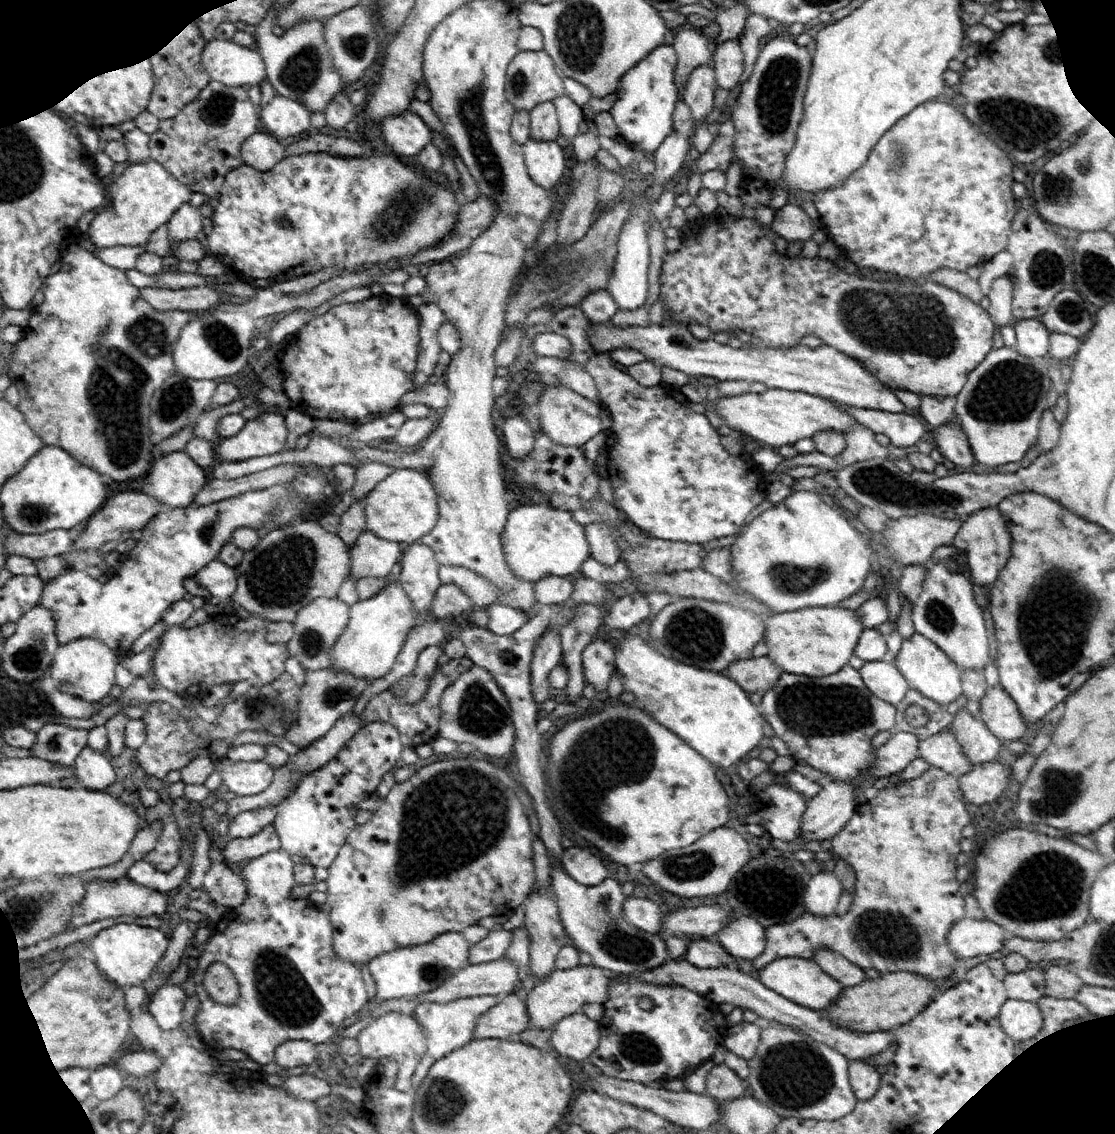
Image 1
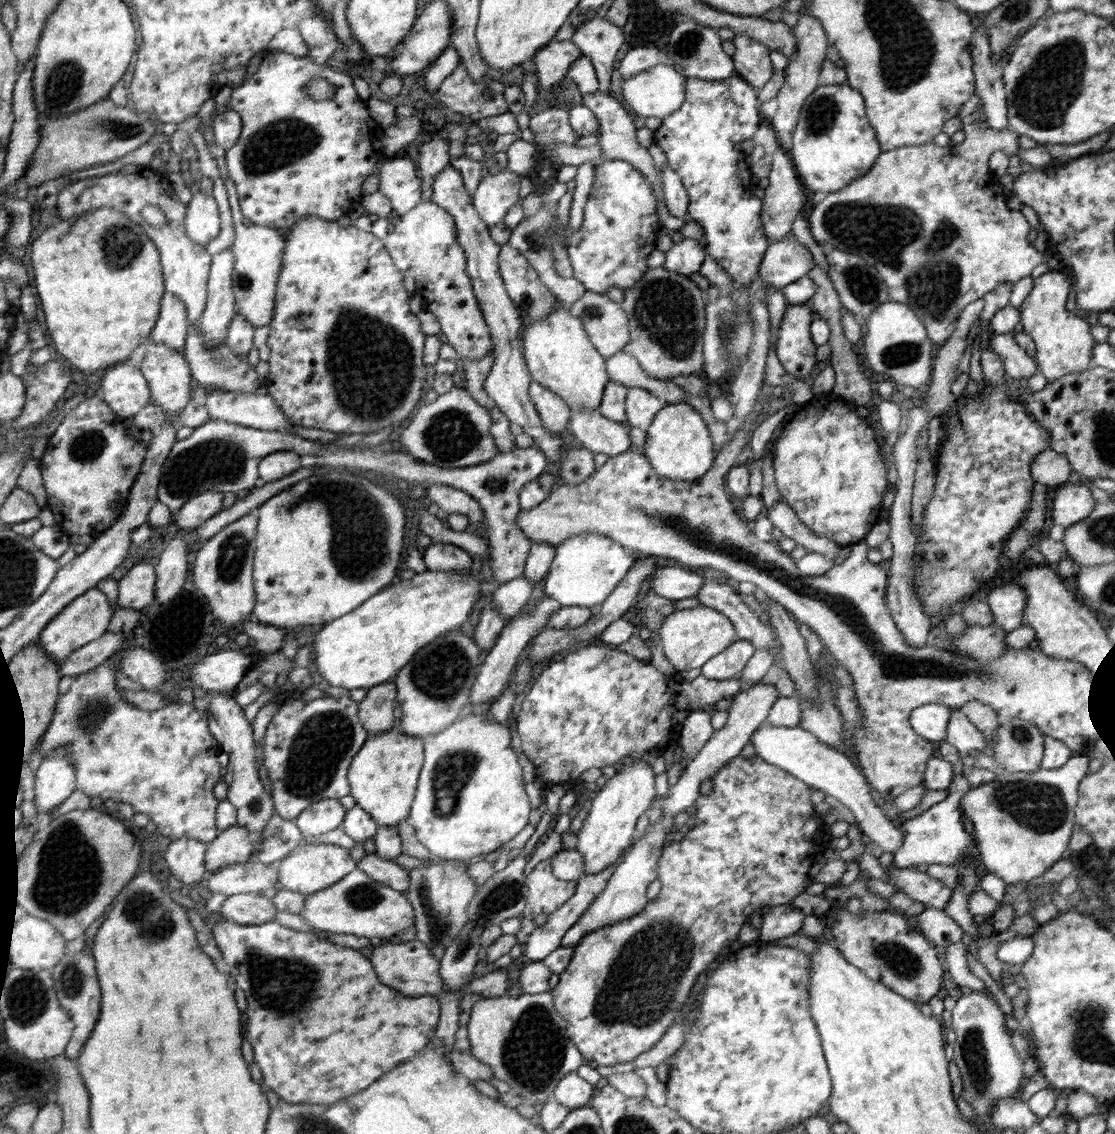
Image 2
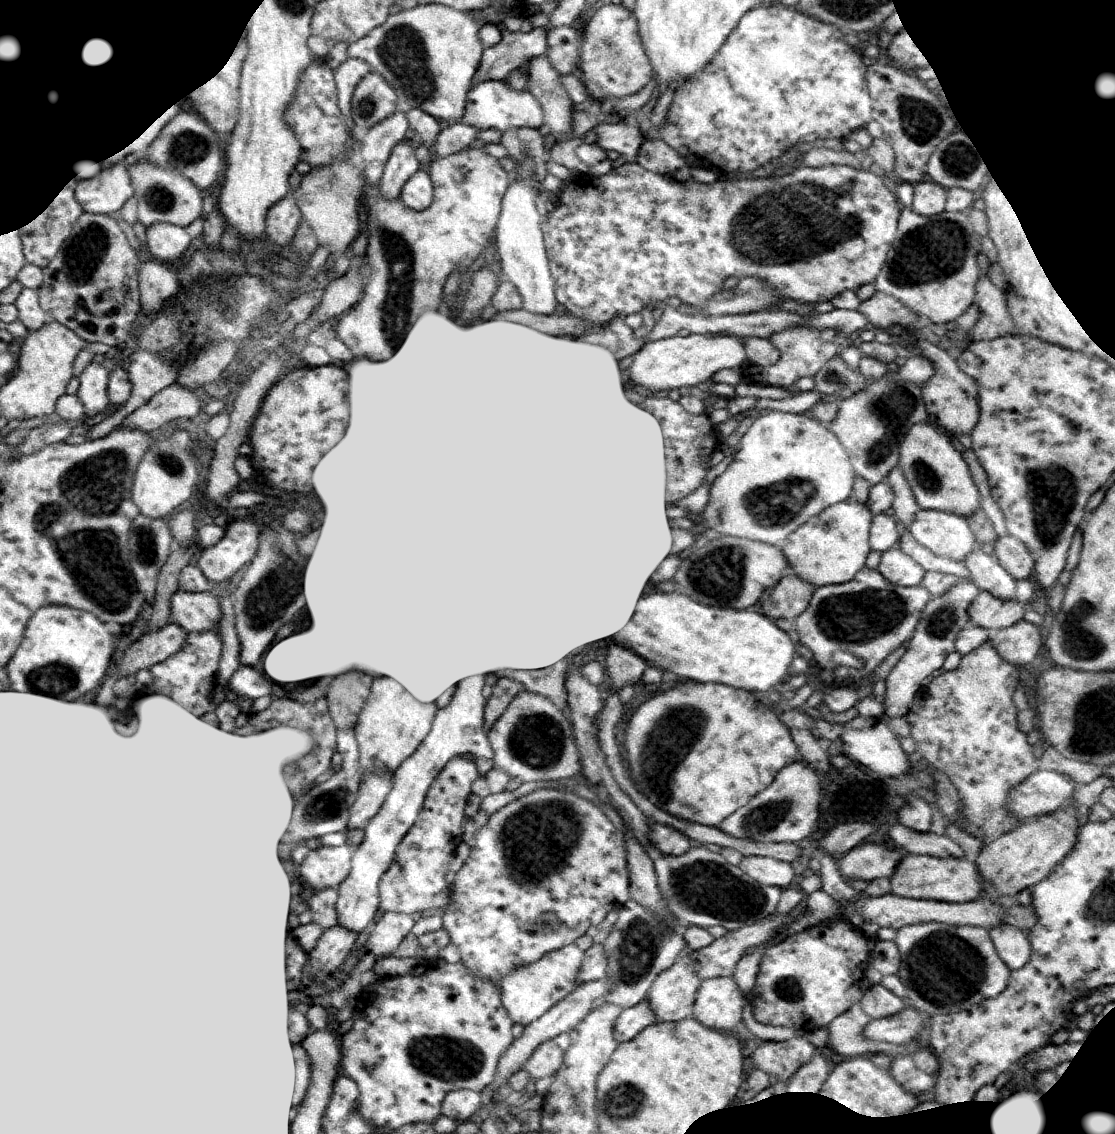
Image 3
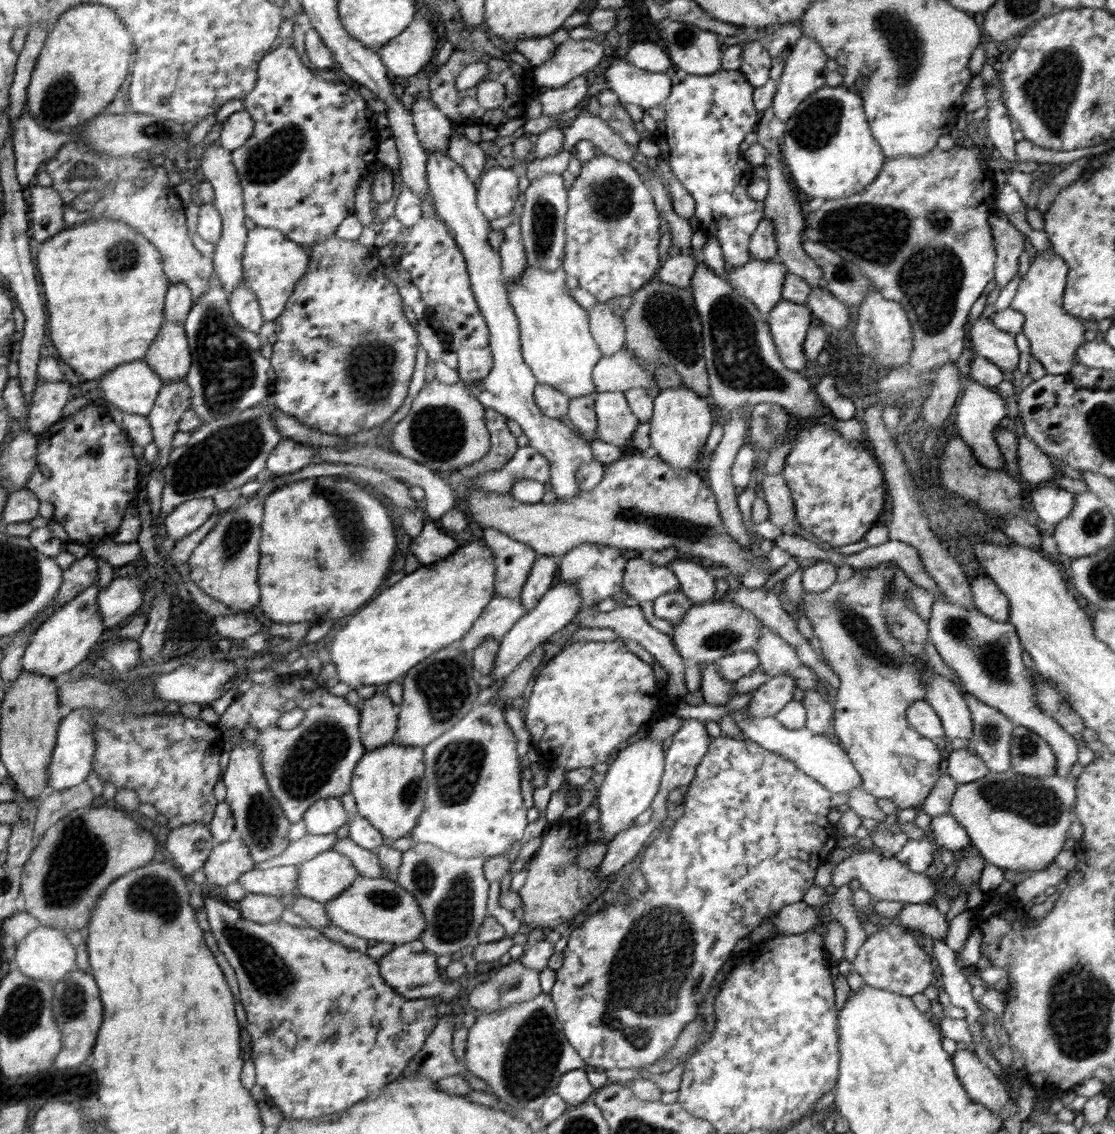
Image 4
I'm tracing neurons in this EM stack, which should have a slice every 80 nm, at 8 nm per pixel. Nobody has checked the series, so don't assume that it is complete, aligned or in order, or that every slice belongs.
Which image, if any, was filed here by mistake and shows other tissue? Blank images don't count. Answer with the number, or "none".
none

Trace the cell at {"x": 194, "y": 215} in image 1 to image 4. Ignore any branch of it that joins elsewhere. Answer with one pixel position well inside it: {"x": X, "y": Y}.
{"x": 989, "y": 343}

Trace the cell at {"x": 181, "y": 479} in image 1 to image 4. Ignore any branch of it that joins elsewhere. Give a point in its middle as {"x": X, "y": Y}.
{"x": 762, "y": 281}

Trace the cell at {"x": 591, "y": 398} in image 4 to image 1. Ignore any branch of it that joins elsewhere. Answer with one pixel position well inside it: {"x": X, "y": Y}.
{"x": 420, "y": 577}

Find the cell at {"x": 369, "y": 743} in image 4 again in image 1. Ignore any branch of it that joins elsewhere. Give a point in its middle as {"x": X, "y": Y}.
{"x": 757, "y": 674}

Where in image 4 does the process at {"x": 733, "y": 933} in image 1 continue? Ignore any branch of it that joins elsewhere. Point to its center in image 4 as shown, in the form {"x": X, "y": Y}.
{"x": 124, "y": 597}

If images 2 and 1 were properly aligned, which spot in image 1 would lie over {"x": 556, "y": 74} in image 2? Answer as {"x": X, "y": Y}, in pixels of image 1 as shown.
{"x": 109, "y": 771}

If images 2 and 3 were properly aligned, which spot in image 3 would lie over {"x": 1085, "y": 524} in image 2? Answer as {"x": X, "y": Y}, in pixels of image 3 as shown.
{"x": 166, "y": 210}

